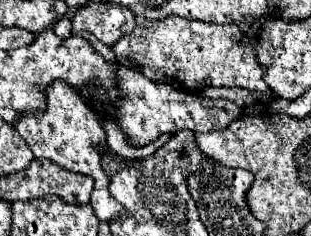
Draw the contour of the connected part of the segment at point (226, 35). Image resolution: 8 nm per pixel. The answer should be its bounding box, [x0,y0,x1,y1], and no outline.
[115,16,269,92]

